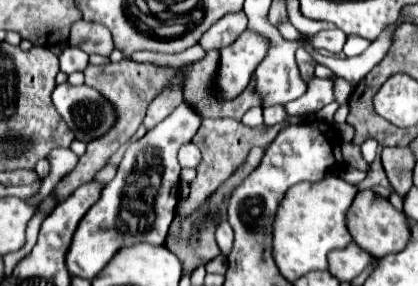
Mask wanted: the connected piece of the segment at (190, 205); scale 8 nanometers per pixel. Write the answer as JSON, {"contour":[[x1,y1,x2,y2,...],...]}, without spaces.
{"contour":[[228,117,204,119,200,131,196,133,196,141,194,141,196,147,202,151,202,161,196,167,196,179,190,183,190,195,184,201,180,201,180,207,178,207,180,217,186,217,192,211,196,211,196,207,200,207,200,203,204,203,204,199,208,199,208,195,212,195,212,191,216,191,216,187,220,187,220,183,224,183,232,175,232,171,236,171,236,167,240,167,240,163,244,163,244,159,252,147,256,147,256,145,268,147,282,127,286,127,286,123,272,125,272,127,260,125,260,127,252,129,252,127,242,125,236,119,228,119]]}

